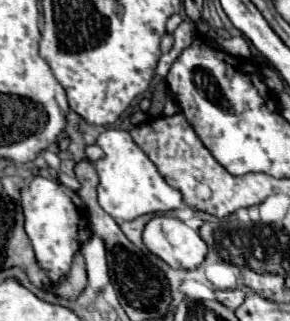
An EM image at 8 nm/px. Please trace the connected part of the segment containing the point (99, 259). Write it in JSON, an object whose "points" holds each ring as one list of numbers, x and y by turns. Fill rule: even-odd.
{"points":[[93,235,83,247,81,253,85,257,85,269,87,269,87,285,95,291,101,293,105,285,109,283,109,271,107,271,107,259,105,259,105,247,103,241]]}

